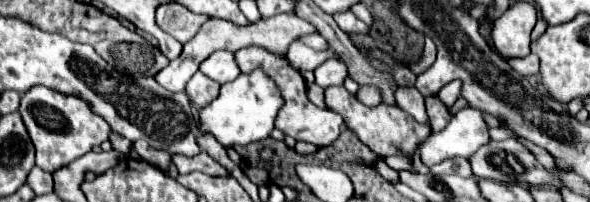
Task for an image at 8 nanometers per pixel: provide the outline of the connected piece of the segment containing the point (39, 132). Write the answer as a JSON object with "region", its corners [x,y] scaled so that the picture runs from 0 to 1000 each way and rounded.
{"region":[[[59,426],[36,475],[32,564],[59,723],[59,812],[80,851],[93,851],[97,832],[154,752],[161,723],[178,703],[188,653],[185,614],[171,574],[158,564],[144,495],[107,475],[76,426]]]}

